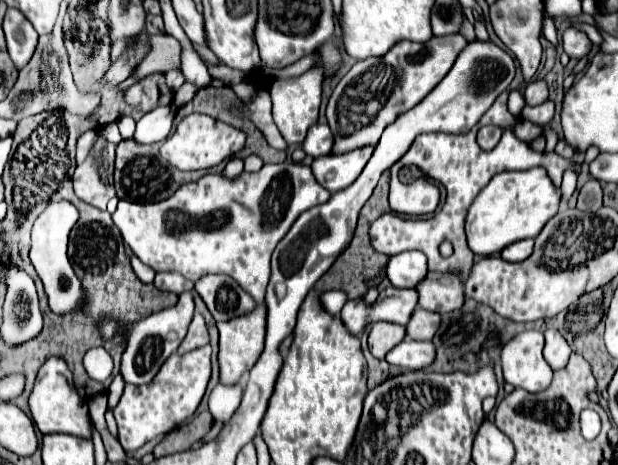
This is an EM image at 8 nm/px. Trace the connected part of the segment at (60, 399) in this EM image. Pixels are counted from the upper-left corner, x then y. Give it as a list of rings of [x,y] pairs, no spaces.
[[[57,356],[49,358],[47,364],[41,366],[39,376],[35,380],[35,388],[29,396],[31,418],[43,434],[71,434],[71,436],[91,440],[93,426],[91,426],[91,418],[89,418],[89,408],[83,402],[83,398],[79,396],[69,374],[73,374],[71,368],[67,366],[67,362],[63,358],[57,358]]]

